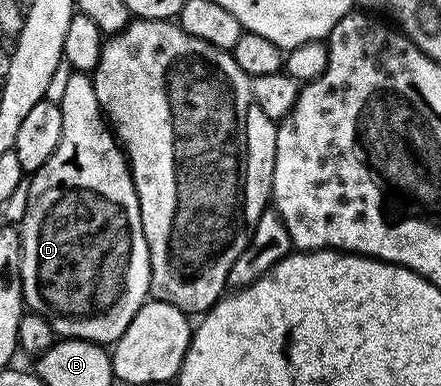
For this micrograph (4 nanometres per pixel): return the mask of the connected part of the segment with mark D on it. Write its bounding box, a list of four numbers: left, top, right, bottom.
[20,71,150,347]

